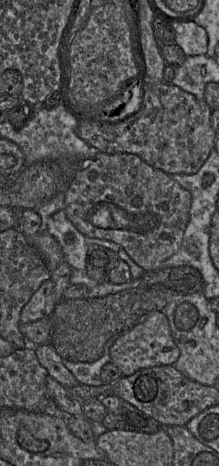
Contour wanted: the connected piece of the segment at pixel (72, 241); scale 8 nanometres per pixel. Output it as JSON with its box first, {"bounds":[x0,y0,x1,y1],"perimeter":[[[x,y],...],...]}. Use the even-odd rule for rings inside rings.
{"bounds":[47,209,146,287],"perimeter":[[[64,209],[55,212],[48,219],[47,233],[61,246],[64,262],[70,265],[72,272],[70,284],[95,287],[98,283],[91,280],[86,271],[86,259],[89,246],[100,245],[116,252],[120,260],[130,268],[132,279],[141,278],[146,272],[138,266],[118,244],[104,239],[90,238],[80,233],[68,219]]]}

